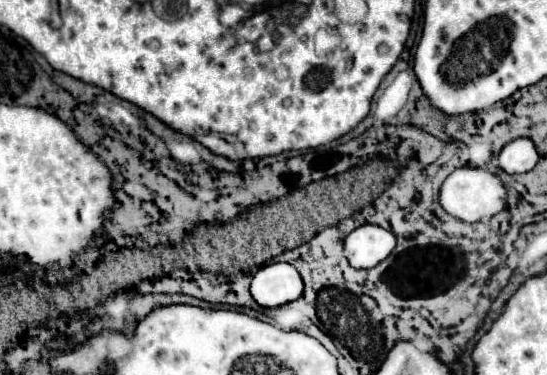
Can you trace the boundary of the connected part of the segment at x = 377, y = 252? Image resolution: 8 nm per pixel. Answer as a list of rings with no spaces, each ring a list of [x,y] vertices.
[[[361,225],[343,241],[347,259],[355,269],[371,269],[395,249],[395,235],[377,225]]]

